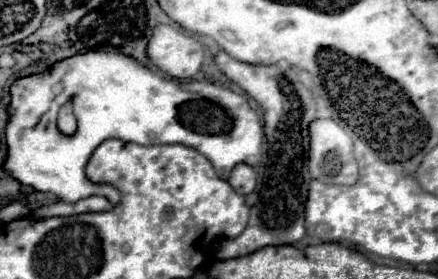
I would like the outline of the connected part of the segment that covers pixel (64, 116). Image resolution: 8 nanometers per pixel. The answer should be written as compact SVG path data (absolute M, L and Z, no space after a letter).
M66 102L66 104L60 108L58 126L60 126L60 130L64 130L64 134L74 134L74 130L76 130L76 118L74 118L74 114L72 114L72 104L70 104L70 102Z

